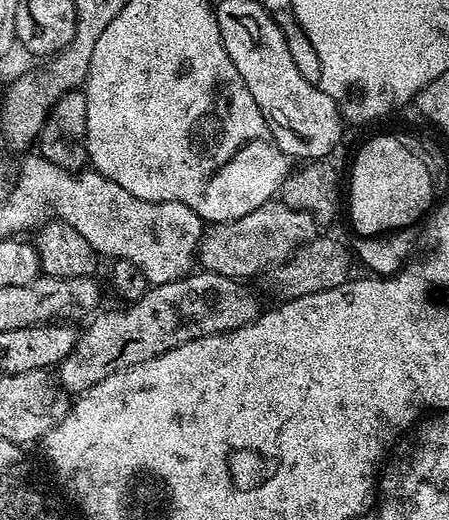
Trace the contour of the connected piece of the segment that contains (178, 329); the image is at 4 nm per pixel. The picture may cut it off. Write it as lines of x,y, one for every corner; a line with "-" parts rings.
192,271
180,281
161,283
148,288
147,293
136,301
124,304
124,309
111,309
108,313
99,311
86,322
87,330
80,332
75,338
73,351
65,355
57,366
57,380
68,394
82,395
93,388
101,379
113,375
122,369
133,367
145,359
153,359
173,347
181,347
181,343
189,343
193,339
208,337
214,333
227,333
242,325
256,321
261,312
259,297
251,289
246,289
242,280
226,277
220,273

